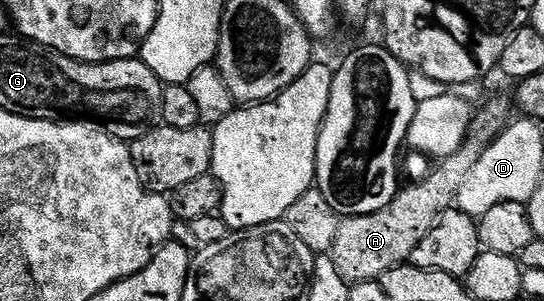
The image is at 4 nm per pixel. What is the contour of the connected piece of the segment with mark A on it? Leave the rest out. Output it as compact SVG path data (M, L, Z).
M494 96L479 112L477 109L473 113L470 131L463 144L452 154L441 157L435 163L438 165L423 180L418 180L407 188L406 185L399 187L390 202L380 210L372 210L372 214L356 214L339 219L336 239L328 254L332 262L336 262L336 270L340 270L340 278L344 278L349 285L365 280L378 280L384 270L392 270L392 266L409 261L412 246L416 246L416 242L420 242L420 238L424 238L424 234L432 230L442 211L454 204L468 170L476 166L476 158L480 158L486 145L498 135L504 121L511 115L508 100L507 104L504 97Z

